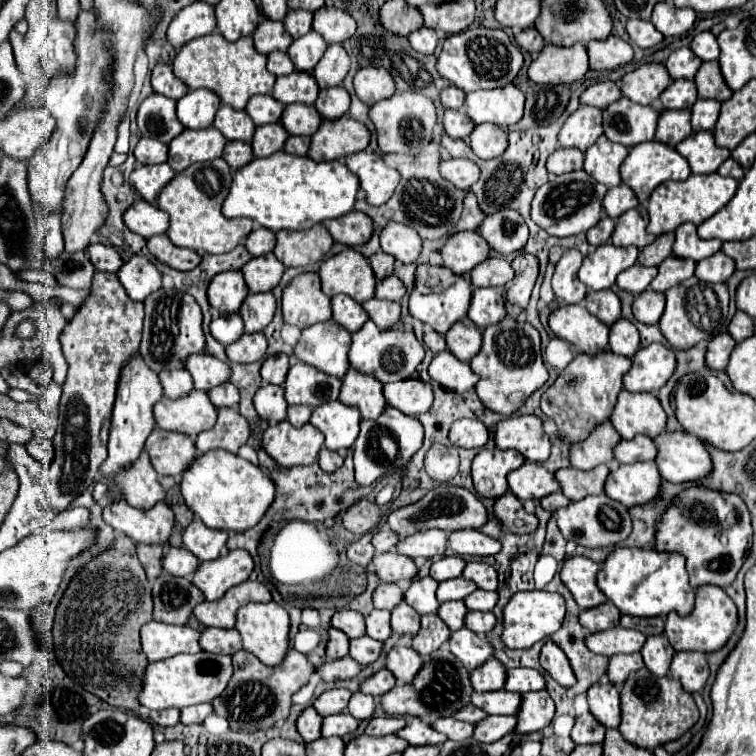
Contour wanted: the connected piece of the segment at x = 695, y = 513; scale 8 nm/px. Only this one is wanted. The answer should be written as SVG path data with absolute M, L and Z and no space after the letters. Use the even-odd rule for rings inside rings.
M705 487L685 489L671 503L673 505L665 511L663 519L657 525L657 549L665 553L679 553L687 559L689 583L695 589L701 585L715 585L725 589L731 585L747 557L753 533L747 505L739 501L737 495L717 493ZM725 559L729 559L731 565L721 571L719 563Z

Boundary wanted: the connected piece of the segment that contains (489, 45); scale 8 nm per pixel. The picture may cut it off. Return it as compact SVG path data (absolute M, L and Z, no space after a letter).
M475 27L451 35L443 43L443 51L437 59L437 71L465 93L479 89L495 89L513 83L523 65L523 55L503 29Z

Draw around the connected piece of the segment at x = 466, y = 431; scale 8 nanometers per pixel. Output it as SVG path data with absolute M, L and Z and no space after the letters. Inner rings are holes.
M459 419L451 425L449 441L463 449L481 449L489 439L487 427L479 419Z

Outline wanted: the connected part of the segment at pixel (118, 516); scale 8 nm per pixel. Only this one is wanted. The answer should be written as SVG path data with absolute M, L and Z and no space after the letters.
M127 501L103 507L103 519L115 531L129 535L135 543L167 545L173 529L173 511L165 503L157 503L151 511L139 511Z

